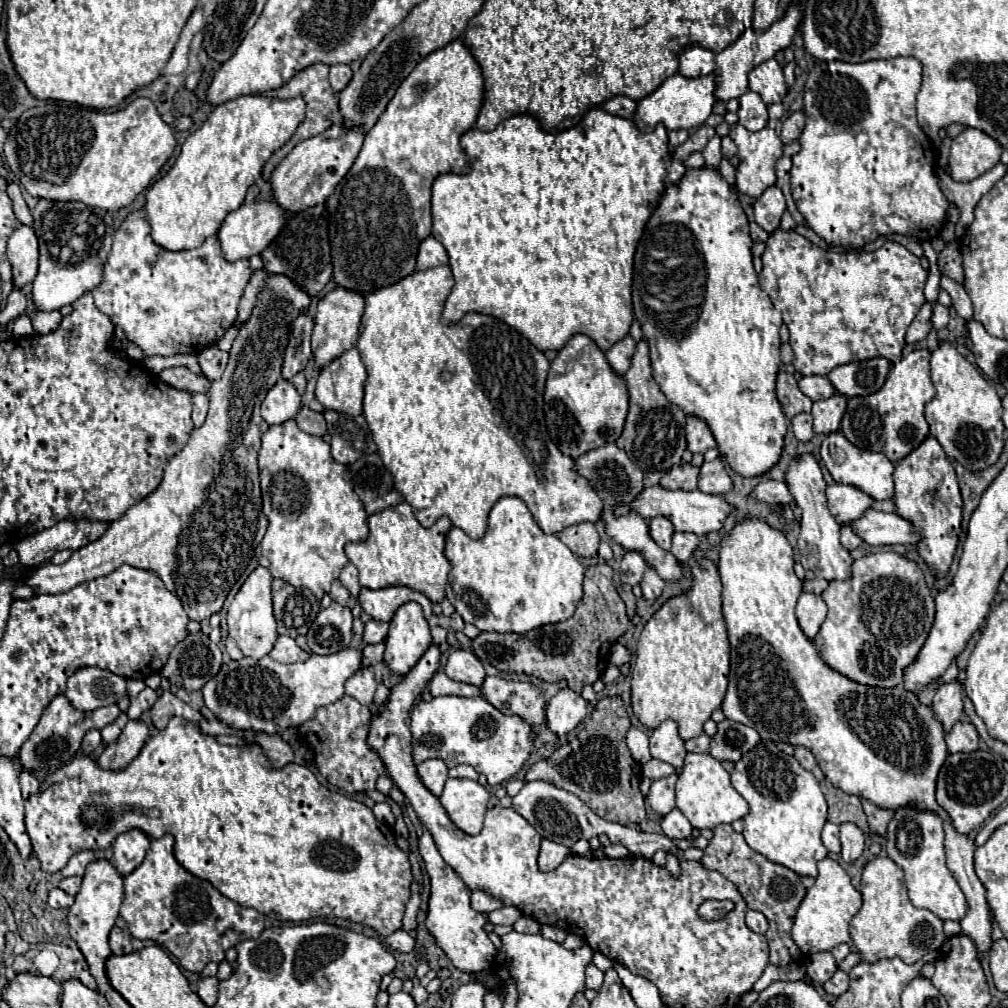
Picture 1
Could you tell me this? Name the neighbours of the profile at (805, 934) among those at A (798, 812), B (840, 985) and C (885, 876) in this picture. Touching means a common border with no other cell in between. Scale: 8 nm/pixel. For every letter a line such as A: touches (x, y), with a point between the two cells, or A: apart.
A: touches (817, 866)
B: apart
C: touches (854, 915)

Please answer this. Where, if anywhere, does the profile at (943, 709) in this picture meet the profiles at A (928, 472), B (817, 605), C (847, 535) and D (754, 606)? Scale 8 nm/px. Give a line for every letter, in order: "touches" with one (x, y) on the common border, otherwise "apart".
A: apart
B: apart
C: apart
D: touches (937, 718)

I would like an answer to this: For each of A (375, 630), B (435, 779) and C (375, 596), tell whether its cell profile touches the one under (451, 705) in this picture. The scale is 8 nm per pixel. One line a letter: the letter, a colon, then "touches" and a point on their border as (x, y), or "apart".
A: apart
B: touches (436, 758)
C: apart

